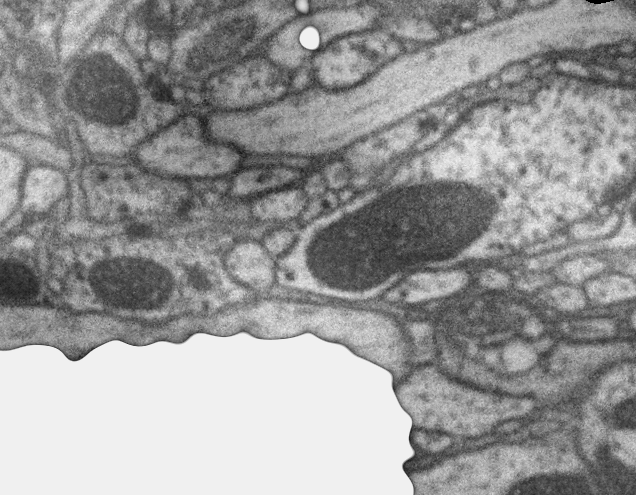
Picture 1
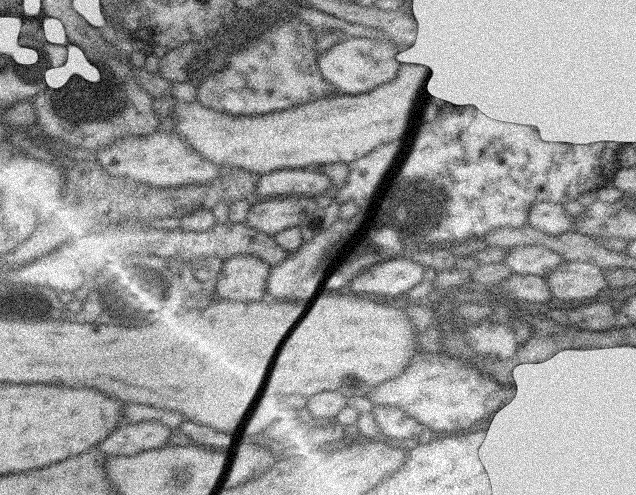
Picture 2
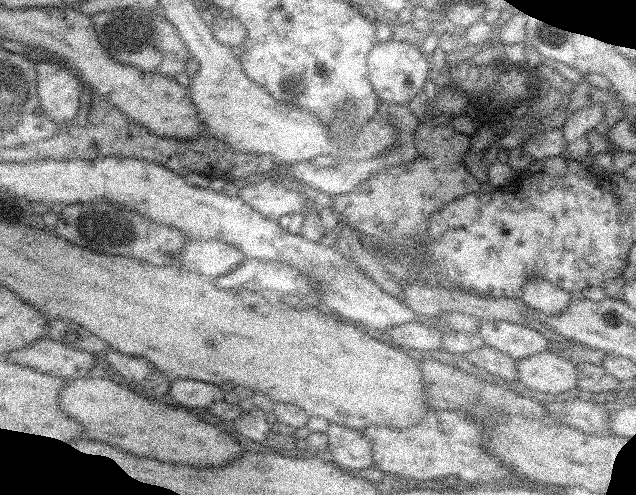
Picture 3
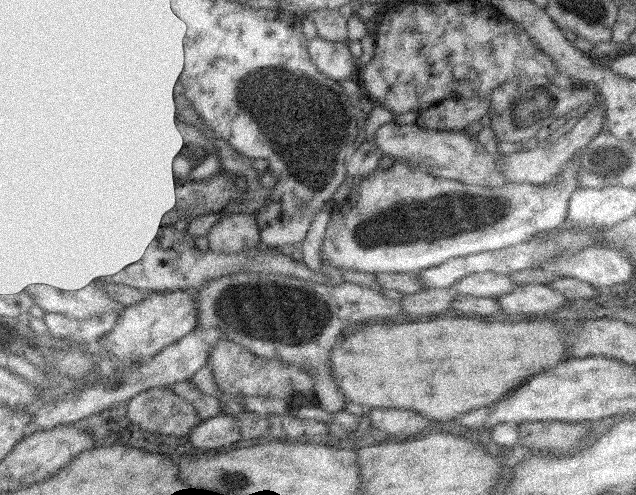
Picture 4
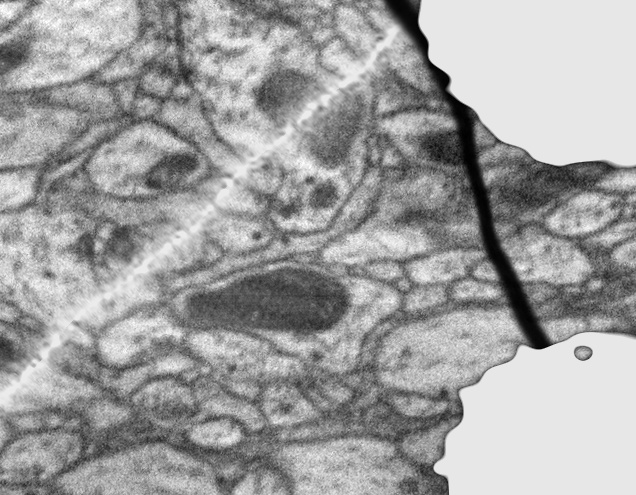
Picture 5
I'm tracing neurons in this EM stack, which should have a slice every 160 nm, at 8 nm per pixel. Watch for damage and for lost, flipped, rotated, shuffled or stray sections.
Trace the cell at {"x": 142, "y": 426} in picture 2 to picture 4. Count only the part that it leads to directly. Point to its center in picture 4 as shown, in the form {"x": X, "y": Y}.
{"x": 44, "y": 454}

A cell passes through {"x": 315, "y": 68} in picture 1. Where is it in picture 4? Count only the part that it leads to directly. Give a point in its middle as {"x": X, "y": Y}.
{"x": 332, "y": 58}

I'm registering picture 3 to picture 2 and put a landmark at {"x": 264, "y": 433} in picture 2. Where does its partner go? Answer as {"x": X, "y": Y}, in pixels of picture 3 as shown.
{"x": 217, "y": 415}

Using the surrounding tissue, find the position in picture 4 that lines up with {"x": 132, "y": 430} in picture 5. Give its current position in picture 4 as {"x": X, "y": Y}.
{"x": 121, "y": 438}

